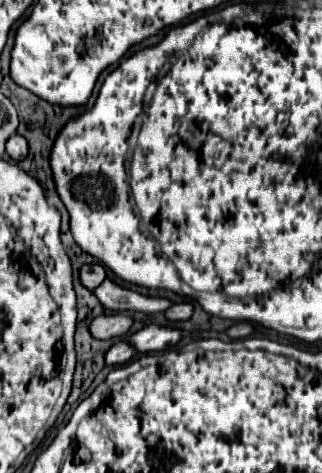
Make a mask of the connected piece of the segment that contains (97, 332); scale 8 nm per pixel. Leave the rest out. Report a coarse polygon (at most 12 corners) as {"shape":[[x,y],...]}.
{"shape":[[125,314],[97,316],[89,332],[97,340],[109,340],[131,328]]}

